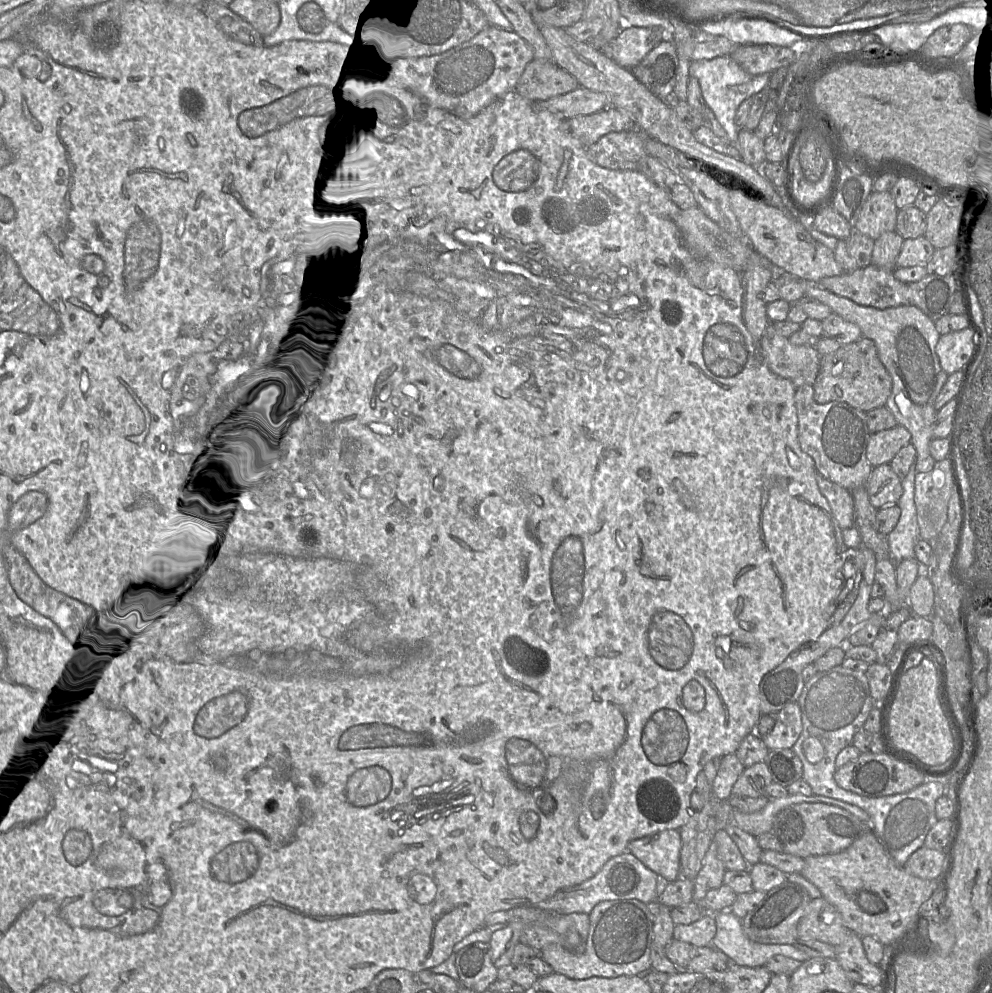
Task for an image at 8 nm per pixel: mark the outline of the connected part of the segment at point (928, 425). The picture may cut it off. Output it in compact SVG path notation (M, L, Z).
M805 281L805 295L817 299L845 320L855 323L864 337L873 340L881 362L892 377L892 392L885 405L898 424L911 433L911 444L916 448L916 473L931 471L937 462L930 454L930 442L934 439L933 423L937 415L934 403L949 376L942 369L936 353L941 334L935 322L914 305L885 309L863 306L814 282Z

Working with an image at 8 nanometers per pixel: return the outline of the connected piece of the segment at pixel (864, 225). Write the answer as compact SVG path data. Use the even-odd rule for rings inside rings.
M874 192L863 204L854 231L876 240L884 232L896 229L898 208L890 192Z

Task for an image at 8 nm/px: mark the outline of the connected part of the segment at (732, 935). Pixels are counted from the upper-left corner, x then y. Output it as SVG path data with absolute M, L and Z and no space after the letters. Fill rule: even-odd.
M731 910L714 914L716 934L712 946L732 958L739 966L762 967L775 955L803 962L809 957L793 944L761 944L751 941L743 932L741 919Z

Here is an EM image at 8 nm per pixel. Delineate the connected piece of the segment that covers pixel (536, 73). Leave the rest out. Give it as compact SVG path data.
M534 58L526 66L515 90L532 102L540 102L572 92L578 87L576 79L552 61Z

